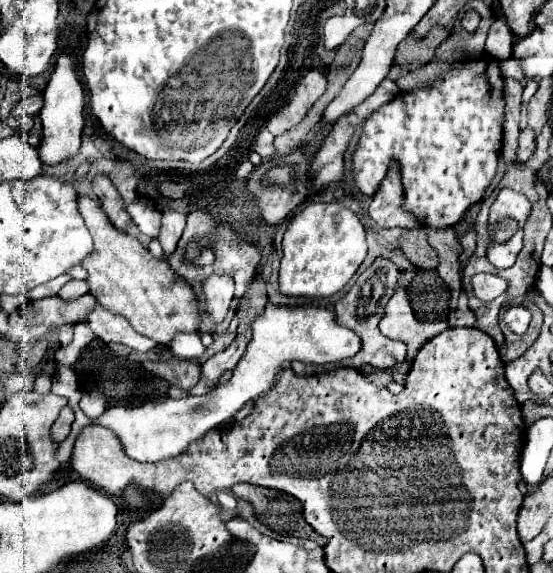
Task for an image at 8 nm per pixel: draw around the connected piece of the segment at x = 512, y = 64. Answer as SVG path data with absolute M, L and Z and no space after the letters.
M509 58L503 60L499 65L505 78L512 77L519 81L524 78L524 71L522 71L522 68L518 65L518 62L515 59Z

